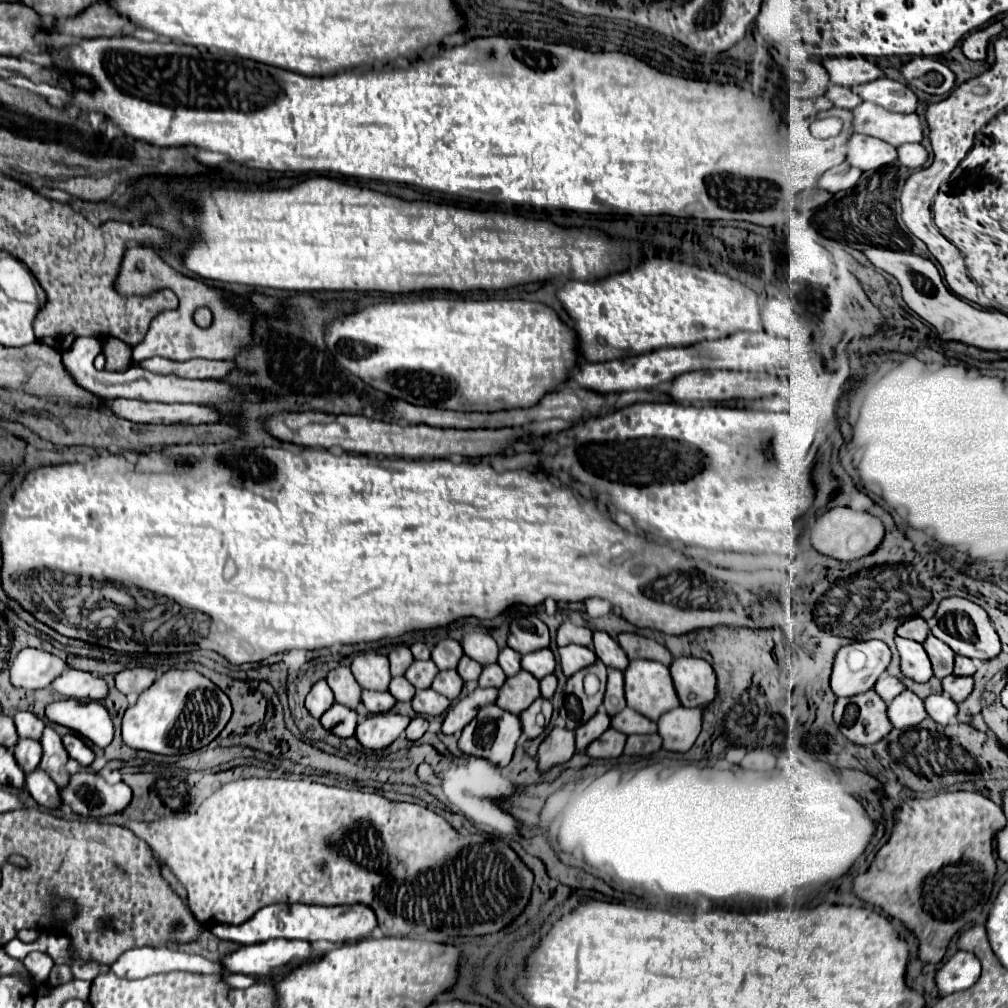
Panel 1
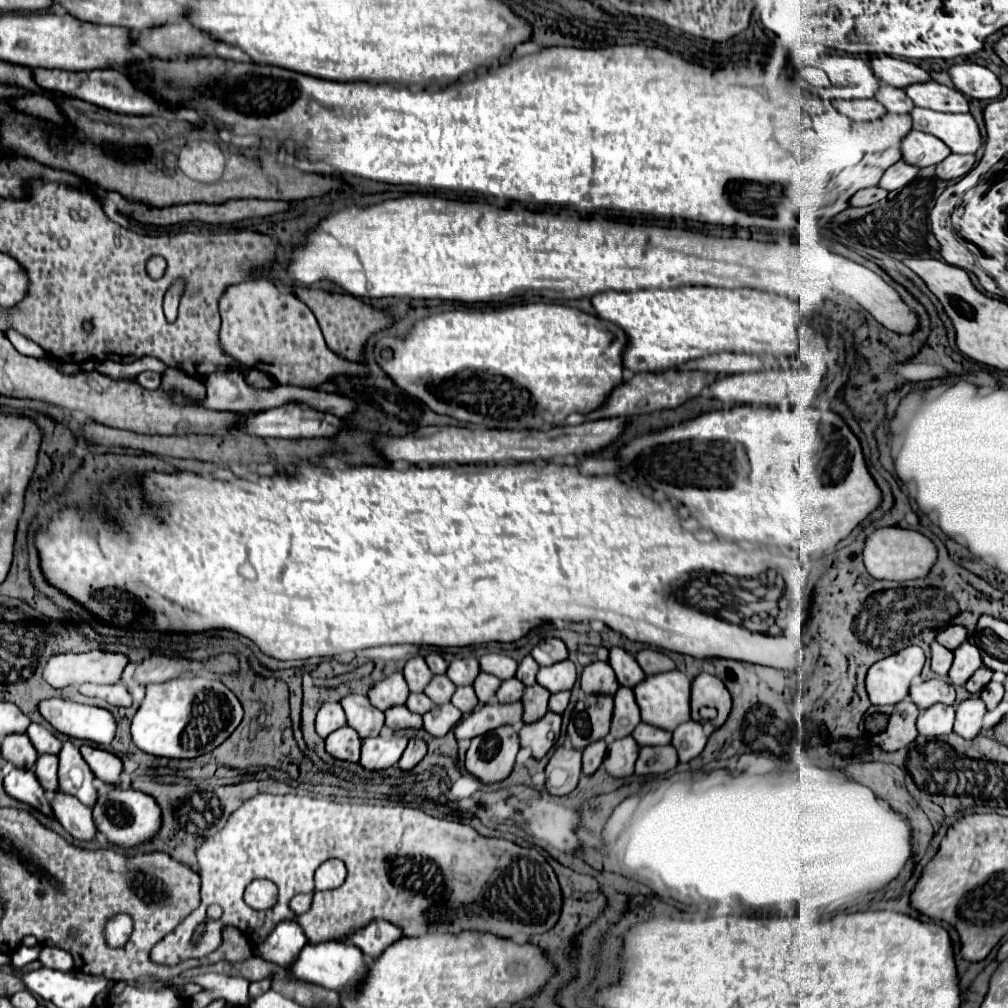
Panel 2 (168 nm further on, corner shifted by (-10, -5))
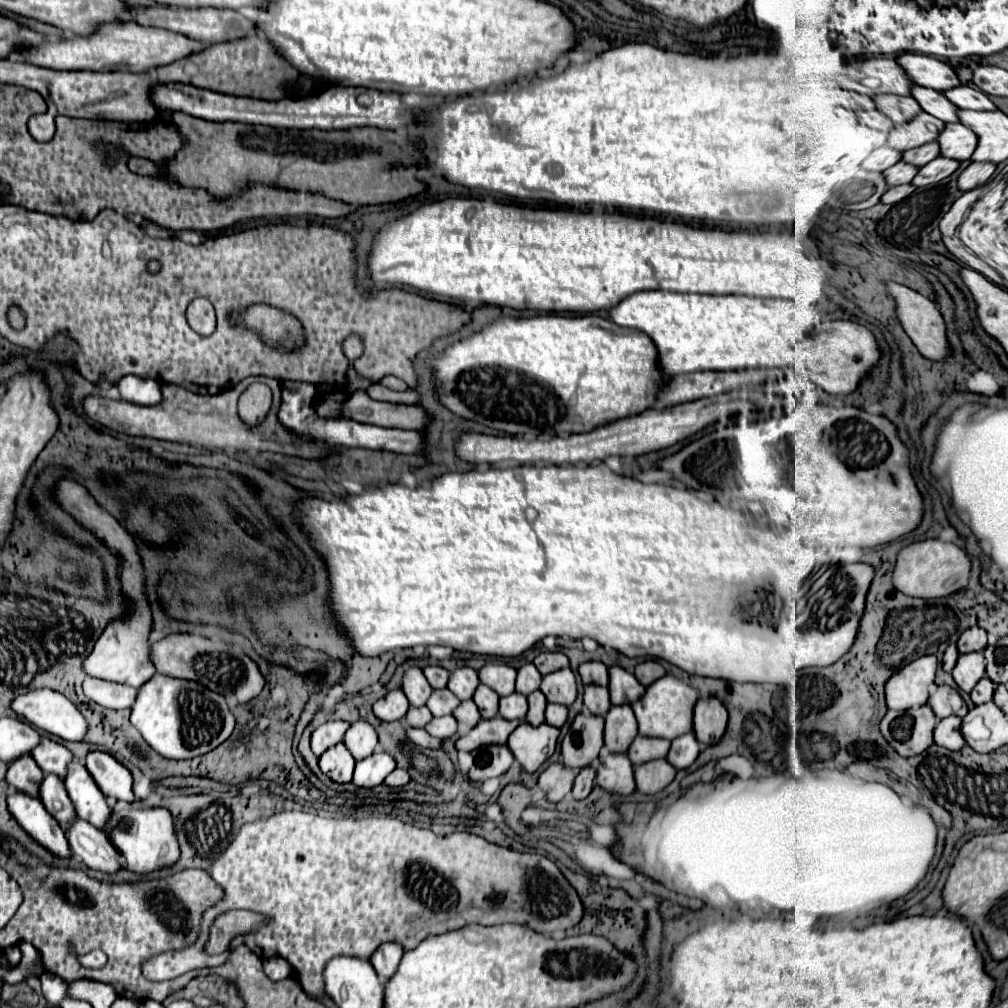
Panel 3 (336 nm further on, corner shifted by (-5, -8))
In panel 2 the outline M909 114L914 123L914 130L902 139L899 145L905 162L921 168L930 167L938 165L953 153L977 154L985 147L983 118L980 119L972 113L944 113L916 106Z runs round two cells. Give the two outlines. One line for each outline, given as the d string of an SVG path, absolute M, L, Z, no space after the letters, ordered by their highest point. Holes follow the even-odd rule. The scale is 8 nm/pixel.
M916 106L910 117L915 131L940 137L957 154L977 154L985 147L983 118L972 113L944 113Z
M912 130L899 146L903 160L921 168L938 165L953 154L945 140L925 131Z

